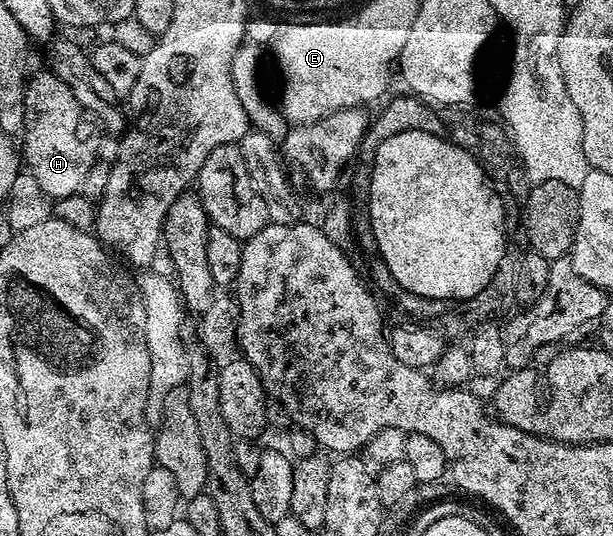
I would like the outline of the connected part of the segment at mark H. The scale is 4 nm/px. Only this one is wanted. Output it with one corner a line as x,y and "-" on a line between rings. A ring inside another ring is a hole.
43,71
26,81
26,124
20,141
26,144
24,165
48,196
59,199
81,194
88,169
99,160
99,122
95,121
78,96
55,73

